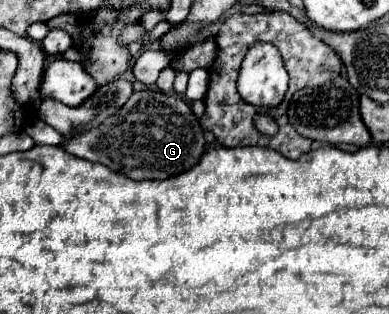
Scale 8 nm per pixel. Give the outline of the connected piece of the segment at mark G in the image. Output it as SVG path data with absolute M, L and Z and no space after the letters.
M136 91L130 101L100 127L72 137L64 149L76 157L102 163L134 181L168 179L192 169L206 153L206 137L190 105L178 95Z

